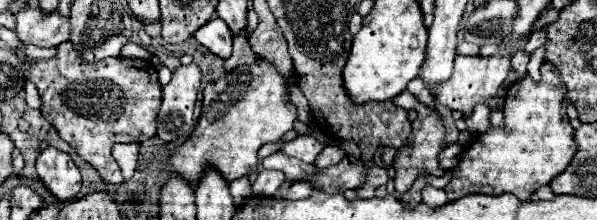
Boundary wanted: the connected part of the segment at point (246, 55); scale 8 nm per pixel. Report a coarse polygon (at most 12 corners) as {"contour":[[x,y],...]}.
{"contour":[[234,38],[234,52],[224,62],[224,70],[256,62],[248,38]]}

